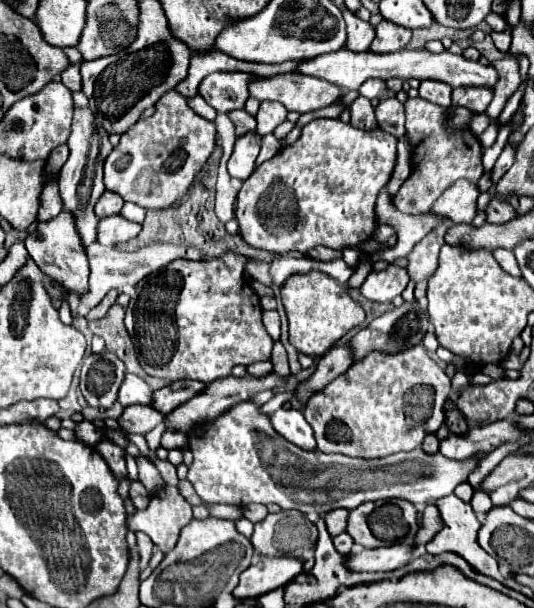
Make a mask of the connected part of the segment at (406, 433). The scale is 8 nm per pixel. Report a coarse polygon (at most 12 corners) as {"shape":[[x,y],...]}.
{"shape":[[423,346],[371,354],[303,410],[321,452],[383,458],[443,424]]}

